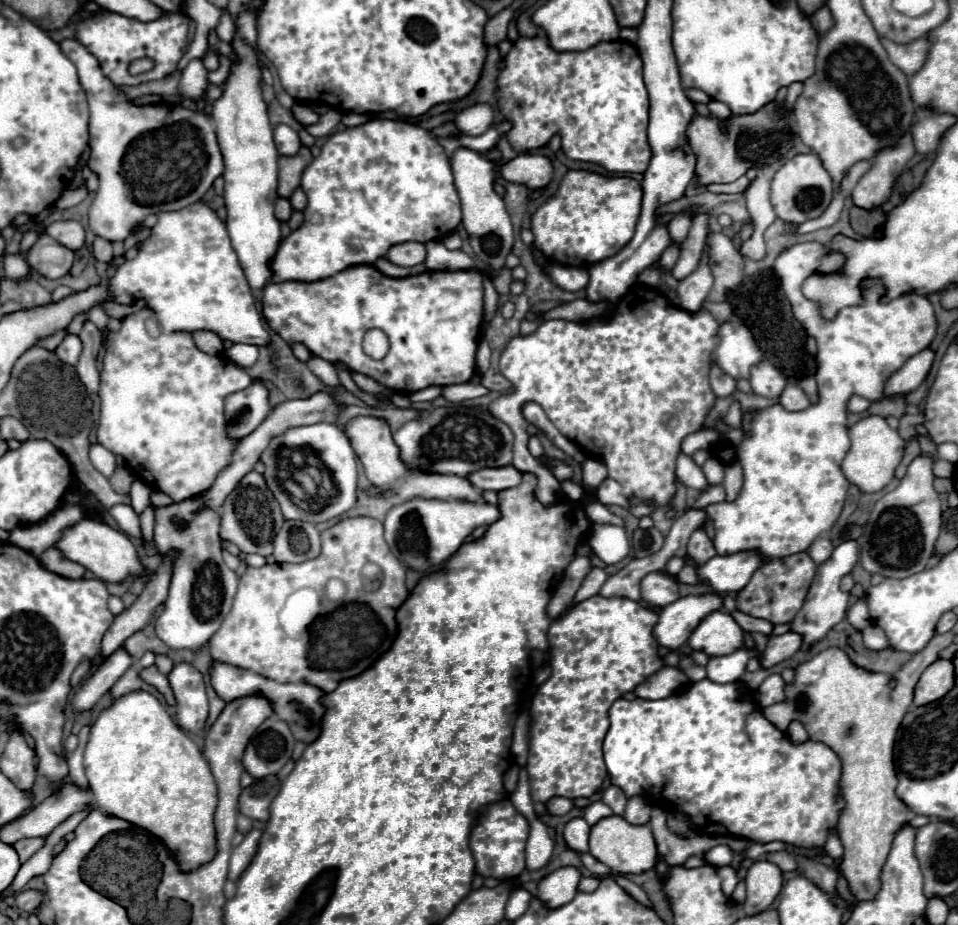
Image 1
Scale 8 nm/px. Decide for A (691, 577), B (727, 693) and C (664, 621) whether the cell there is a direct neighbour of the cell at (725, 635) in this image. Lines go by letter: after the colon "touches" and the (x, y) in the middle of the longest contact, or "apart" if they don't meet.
A: apart
B: apart
C: touches (701, 620)

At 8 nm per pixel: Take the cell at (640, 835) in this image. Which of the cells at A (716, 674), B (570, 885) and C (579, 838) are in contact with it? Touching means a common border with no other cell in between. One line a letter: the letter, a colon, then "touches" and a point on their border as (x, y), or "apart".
A: apart
B: apart
C: touches (588, 839)

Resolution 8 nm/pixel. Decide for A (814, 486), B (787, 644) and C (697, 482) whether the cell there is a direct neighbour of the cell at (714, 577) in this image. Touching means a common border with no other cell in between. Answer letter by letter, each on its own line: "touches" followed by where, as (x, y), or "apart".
A: touches (744, 550)
B: apart
C: apart

